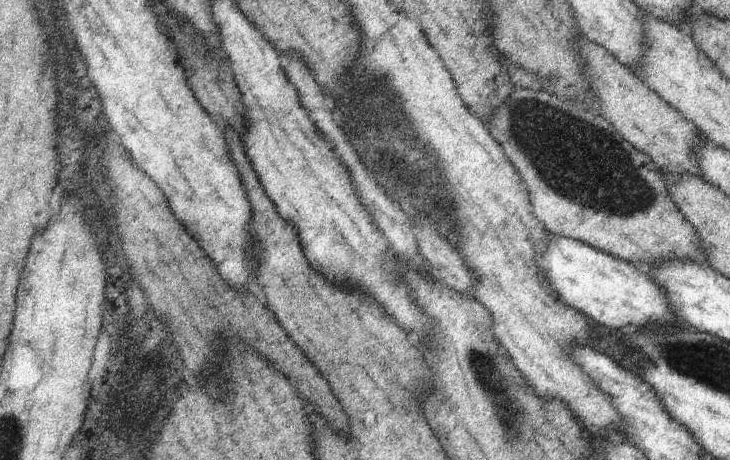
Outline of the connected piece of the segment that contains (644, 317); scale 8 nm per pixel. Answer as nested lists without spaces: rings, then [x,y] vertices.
[[[552,234],[547,246],[537,254],[537,262],[547,282],[560,300],[565,300],[590,322],[607,328],[637,328],[646,324],[671,324],[673,314],[665,306],[665,294],[647,276],[645,269],[596,250],[585,242]]]

